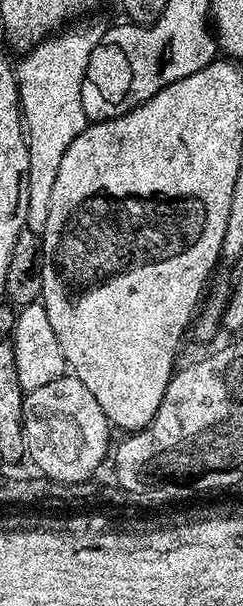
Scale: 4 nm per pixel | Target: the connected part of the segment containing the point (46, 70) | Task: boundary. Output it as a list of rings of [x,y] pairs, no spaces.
[[[98,24],[73,28],[47,36],[16,64],[30,167],[24,177],[24,224],[26,228],[34,224],[34,232],[39,234],[44,230],[44,222],[48,222],[48,202],[52,202],[52,185],[56,183],[56,170],[60,170],[60,158],[64,158],[64,150],[72,146],[88,123],[82,105],[82,83],[88,58],[92,58],[92,50],[96,50],[104,31],[103,25]]]

